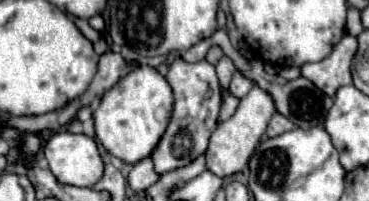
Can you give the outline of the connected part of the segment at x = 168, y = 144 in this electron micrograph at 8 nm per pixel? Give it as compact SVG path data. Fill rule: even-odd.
M177 57L173 61L173 65L169 67L169 73L165 79L173 89L175 103L173 103L173 115L171 115L169 127L167 127L165 135L161 137L159 145L151 153L155 171L159 175L185 167L187 163L195 161L199 155L203 155L207 151L209 137L219 125L217 119L219 119L219 107L221 107L219 79L215 75L215 67L209 65L207 61L199 61L199 63L191 65Z

